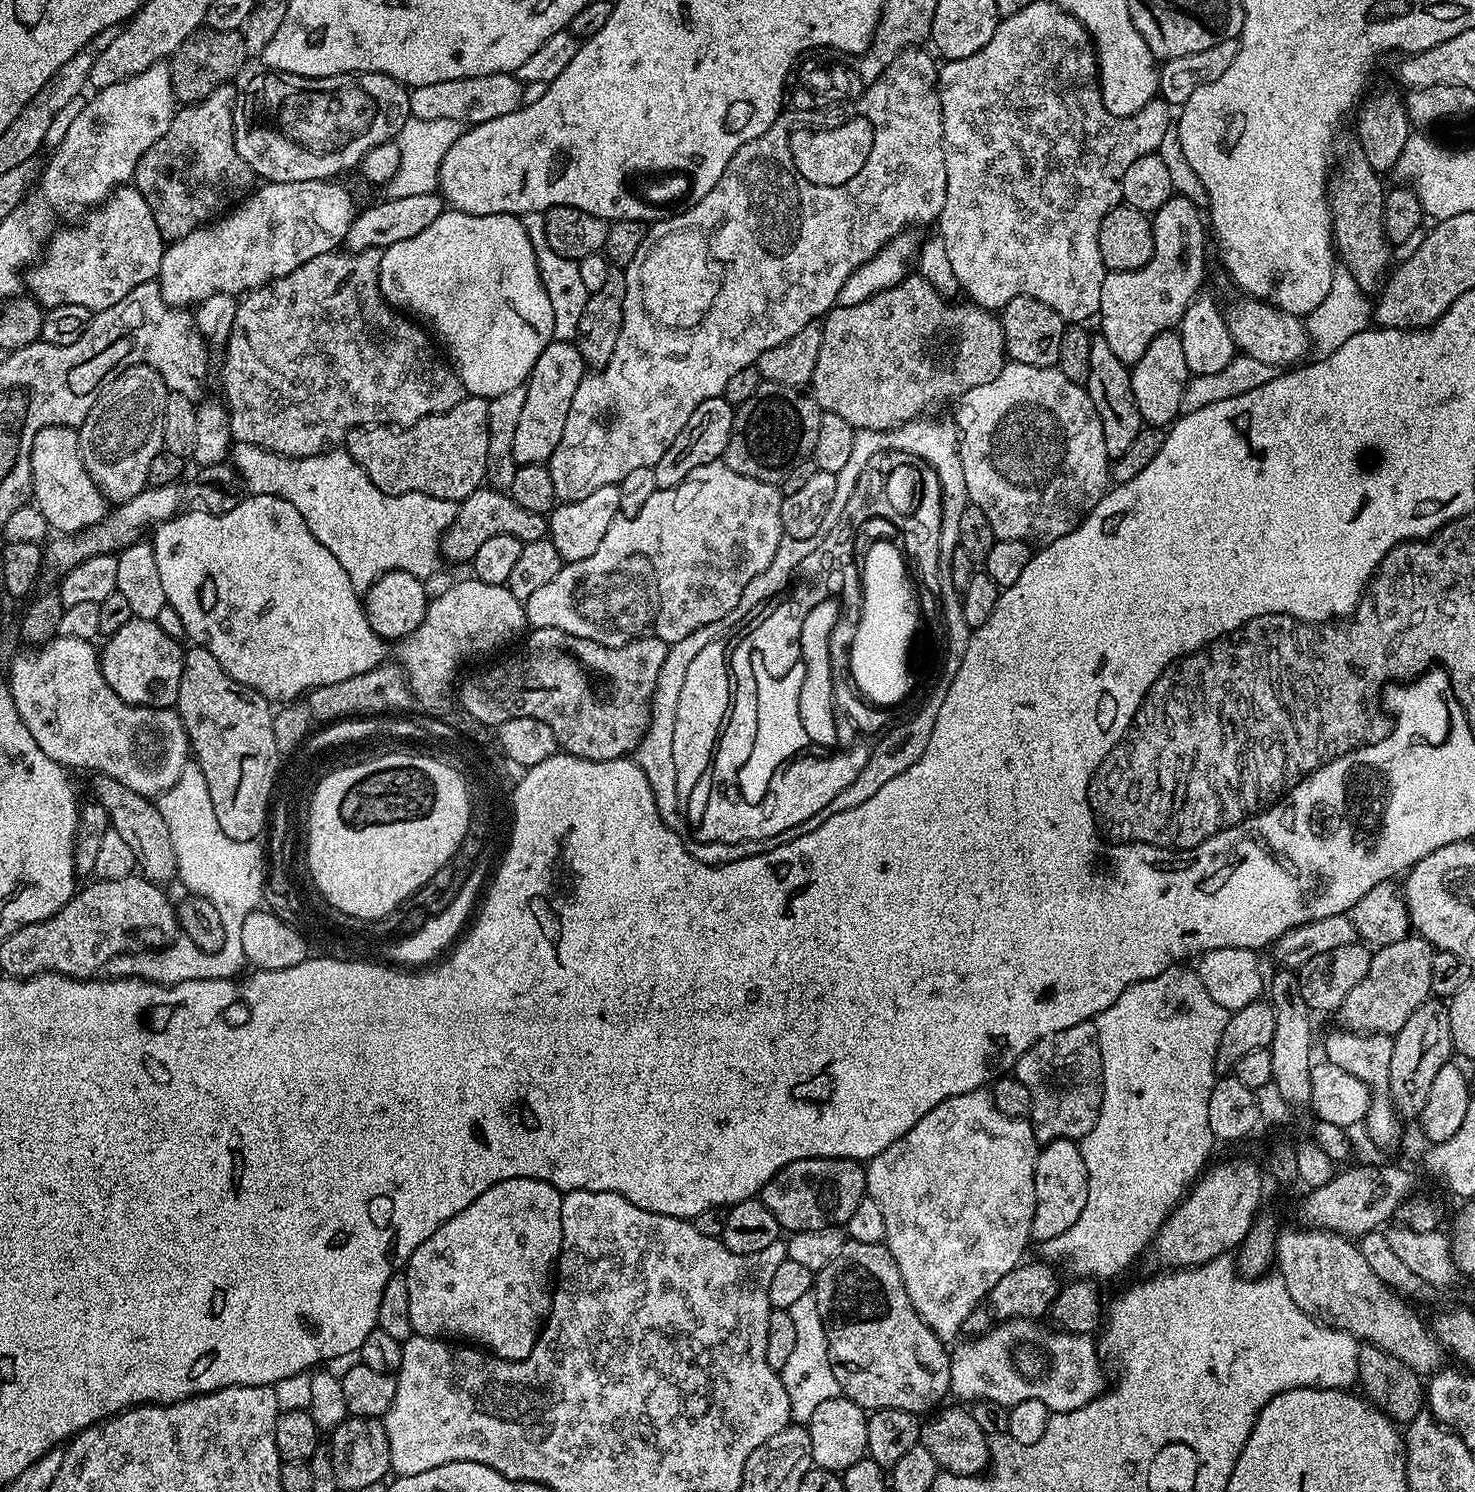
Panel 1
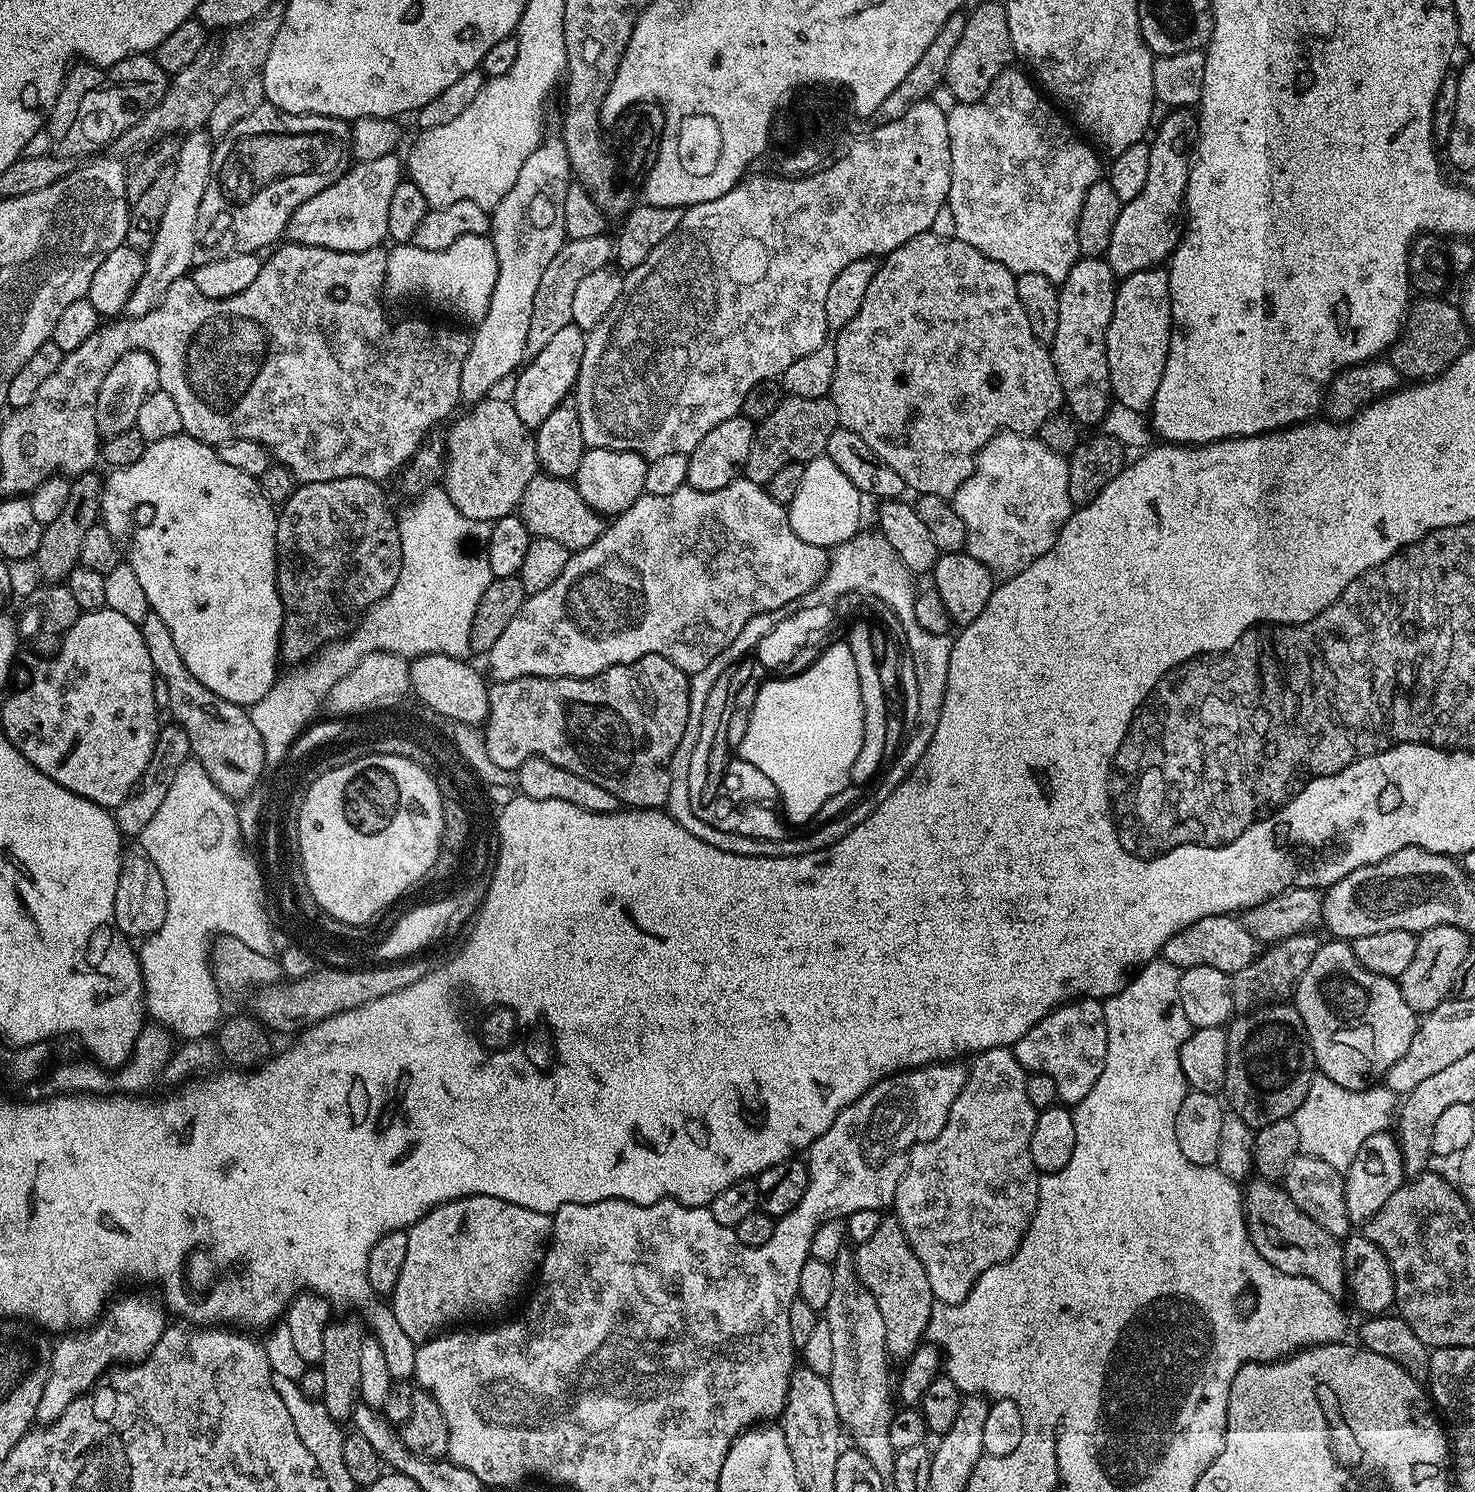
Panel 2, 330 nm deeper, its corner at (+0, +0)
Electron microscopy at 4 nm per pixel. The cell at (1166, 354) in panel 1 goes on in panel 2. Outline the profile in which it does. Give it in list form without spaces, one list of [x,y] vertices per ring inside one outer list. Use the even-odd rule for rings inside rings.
[[[1157,266],[1138,270],[1134,274],[1123,277],[1116,285],[1114,314],[1106,330],[1106,362],[1110,370],[1110,386],[1115,402],[1143,414],[1151,409],[1154,394],[1158,394],[1158,382],[1162,382],[1162,374],[1166,370],[1166,358],[1171,337],[1172,303],[1170,302],[1167,271]]]

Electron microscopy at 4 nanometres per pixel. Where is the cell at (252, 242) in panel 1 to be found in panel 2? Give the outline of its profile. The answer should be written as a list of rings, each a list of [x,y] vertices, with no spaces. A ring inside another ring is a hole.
[[[399,155],[374,158],[370,162],[356,162],[326,190],[314,194],[294,214],[288,223],[287,239],[294,244],[322,246],[339,252],[361,252],[381,247],[388,235],[390,197],[394,186],[402,179],[402,160]]]

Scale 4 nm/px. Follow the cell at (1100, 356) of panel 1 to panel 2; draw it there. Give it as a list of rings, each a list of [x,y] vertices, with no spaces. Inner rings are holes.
[[[1085,256],[1076,261],[1058,288],[1058,334],[1050,341],[1050,351],[1064,391],[1064,404],[1080,426],[1100,426],[1114,403],[1106,362],[1106,330],[1114,314],[1117,283],[1118,277],[1107,259]]]

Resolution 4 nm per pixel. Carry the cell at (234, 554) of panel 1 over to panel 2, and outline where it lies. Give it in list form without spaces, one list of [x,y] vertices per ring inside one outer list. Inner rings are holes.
[[[181,434],[162,438],[158,442],[145,447],[142,458],[138,462],[130,462],[125,468],[112,468],[109,476],[104,480],[104,488],[100,491],[100,520],[110,530],[114,542],[120,547],[123,559],[134,570],[134,575],[146,593],[149,609],[162,622],[166,622],[166,630],[174,637],[174,646],[178,646],[178,654],[182,662],[186,662],[186,670],[206,686],[206,690],[216,692],[218,698],[232,700],[241,706],[255,704],[256,696],[263,699],[263,694],[274,688],[278,679],[276,664],[280,658],[280,631],[284,621],[284,611],[280,601],[280,591],[276,585],[276,518],[277,509],[268,501],[266,494],[262,494],[259,479],[242,470],[228,466],[220,460],[220,453],[211,444],[203,444],[193,436]]]

